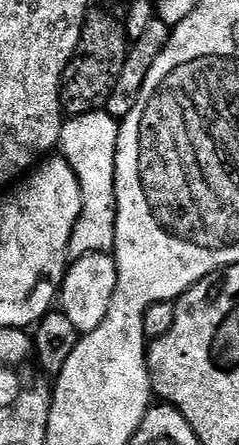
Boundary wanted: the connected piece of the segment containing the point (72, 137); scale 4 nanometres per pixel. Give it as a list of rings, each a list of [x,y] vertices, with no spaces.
[[[90,112],[84,116],[72,116],[64,123],[59,135],[58,151],[64,160],[69,162],[73,174],[77,174],[77,182],[81,186],[81,214],[75,223],[73,234],[69,238],[67,251],[72,261],[80,260],[82,256],[88,256],[94,252],[108,254],[115,251],[115,151],[117,150],[117,138],[119,137],[120,121],[106,112]]]

